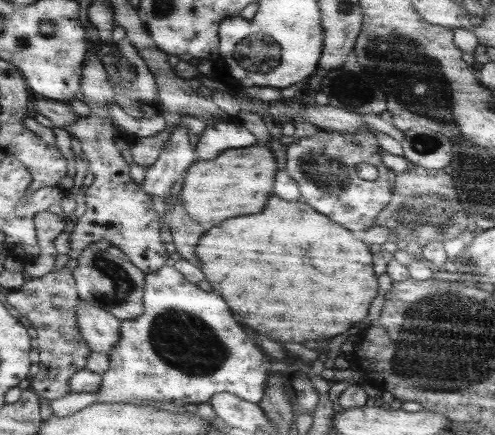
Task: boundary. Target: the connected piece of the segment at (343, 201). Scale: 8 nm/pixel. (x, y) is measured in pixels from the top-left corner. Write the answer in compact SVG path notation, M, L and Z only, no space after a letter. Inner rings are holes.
M357 131L353 135L318 132L293 141L285 151L285 172L297 184L298 201L331 218L335 224L341 224L345 230L360 233L369 228L392 194L392 175L381 163L377 146L375 137L369 131ZM359 162L374 166L377 177L370 181L359 179L355 172L355 164Z

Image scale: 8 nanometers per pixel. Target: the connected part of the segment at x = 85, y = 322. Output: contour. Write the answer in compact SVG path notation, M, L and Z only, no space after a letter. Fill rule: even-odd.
M83 301L73 307L73 314L79 334L90 351L108 353L113 349L119 339L119 319Z

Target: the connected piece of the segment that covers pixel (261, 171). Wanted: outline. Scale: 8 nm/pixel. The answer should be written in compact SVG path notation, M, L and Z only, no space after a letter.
M260 143L247 148L233 148L221 152L213 160L193 162L185 171L178 200L185 208L185 214L197 222L219 224L225 218L245 216L249 212L259 212L265 200L271 196L271 184L275 174L275 158L271 148L261 148Z

